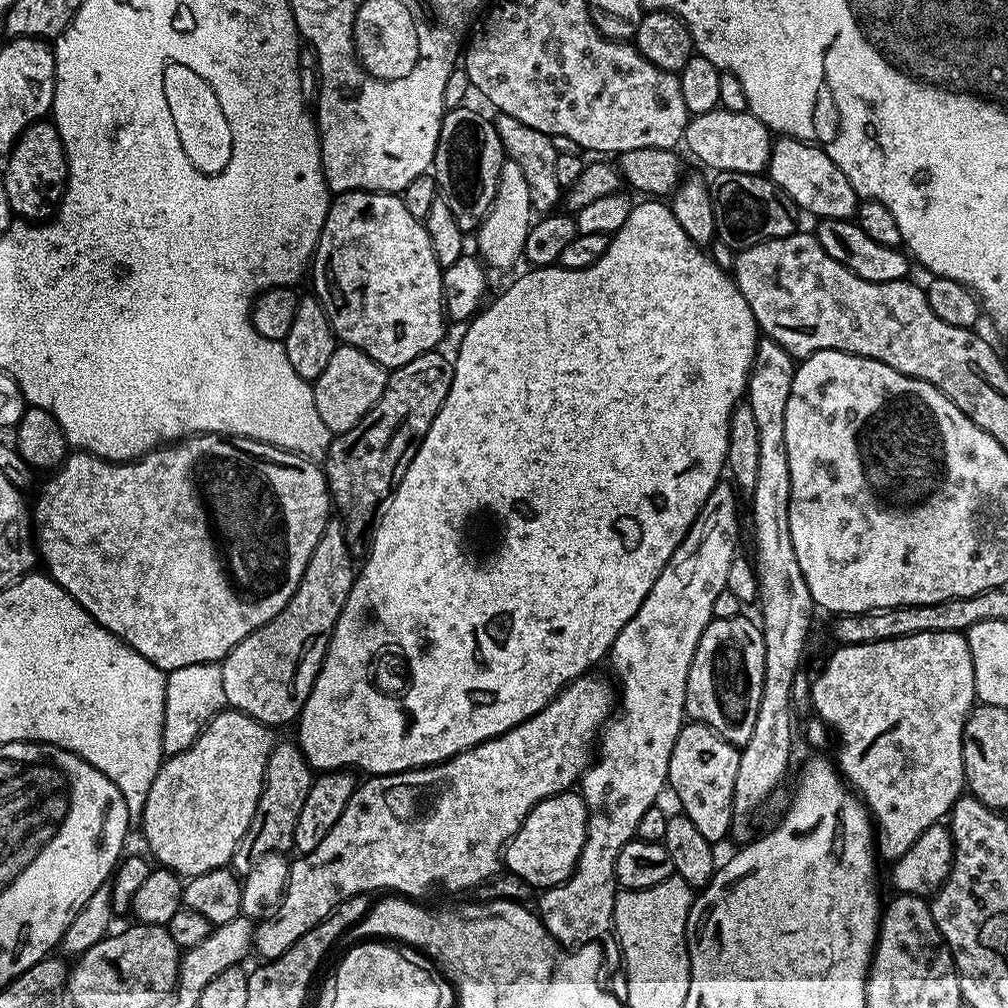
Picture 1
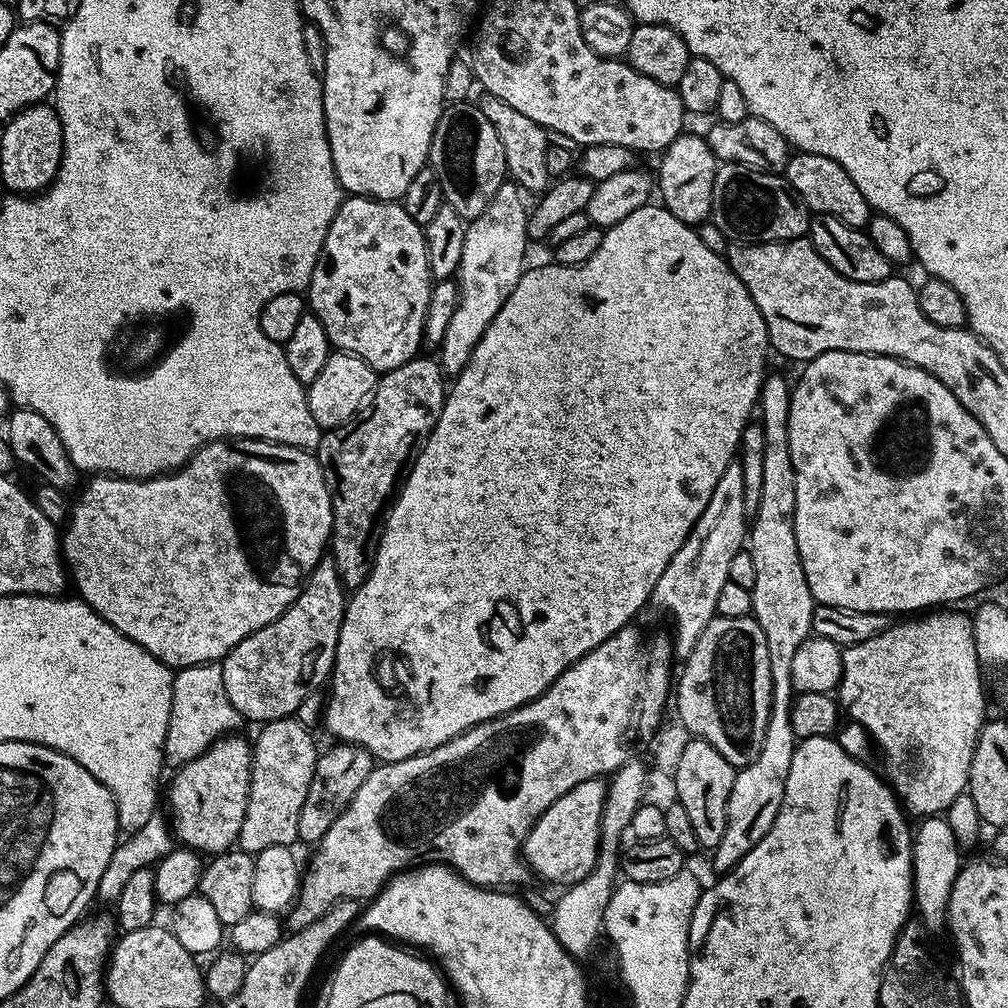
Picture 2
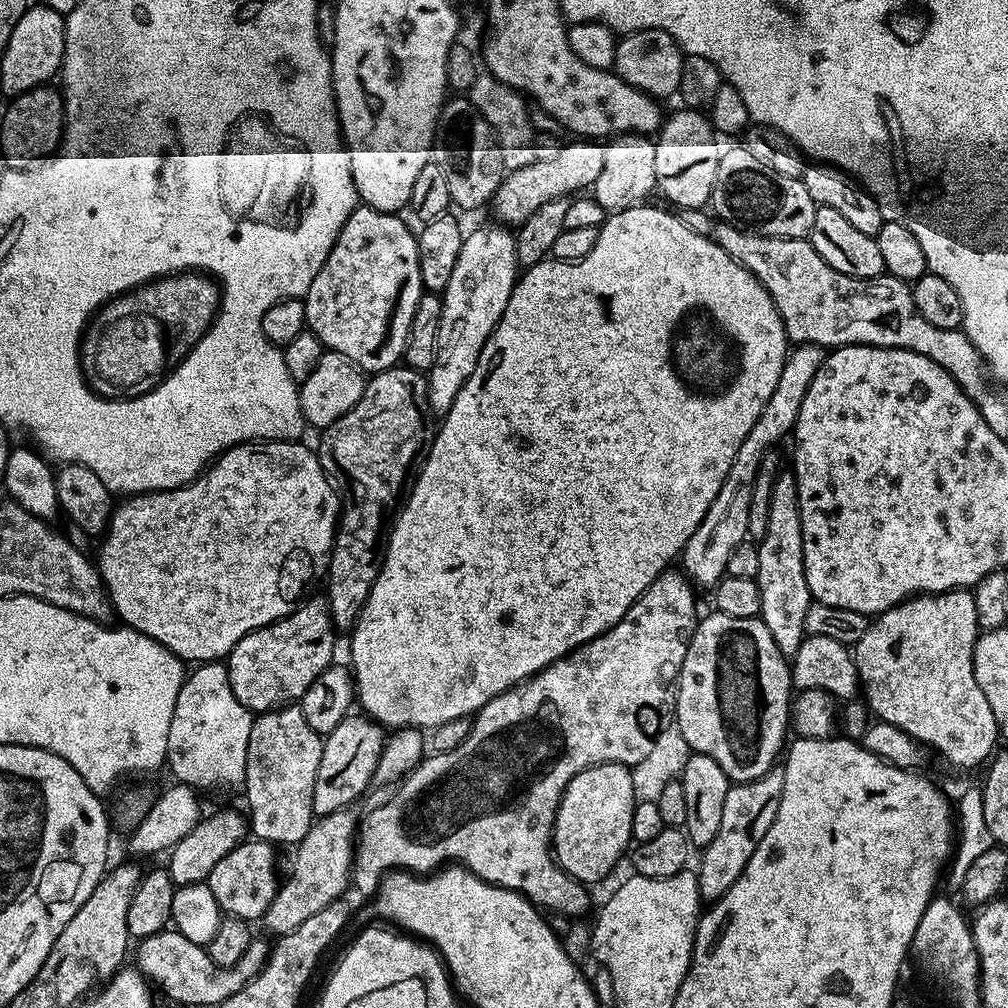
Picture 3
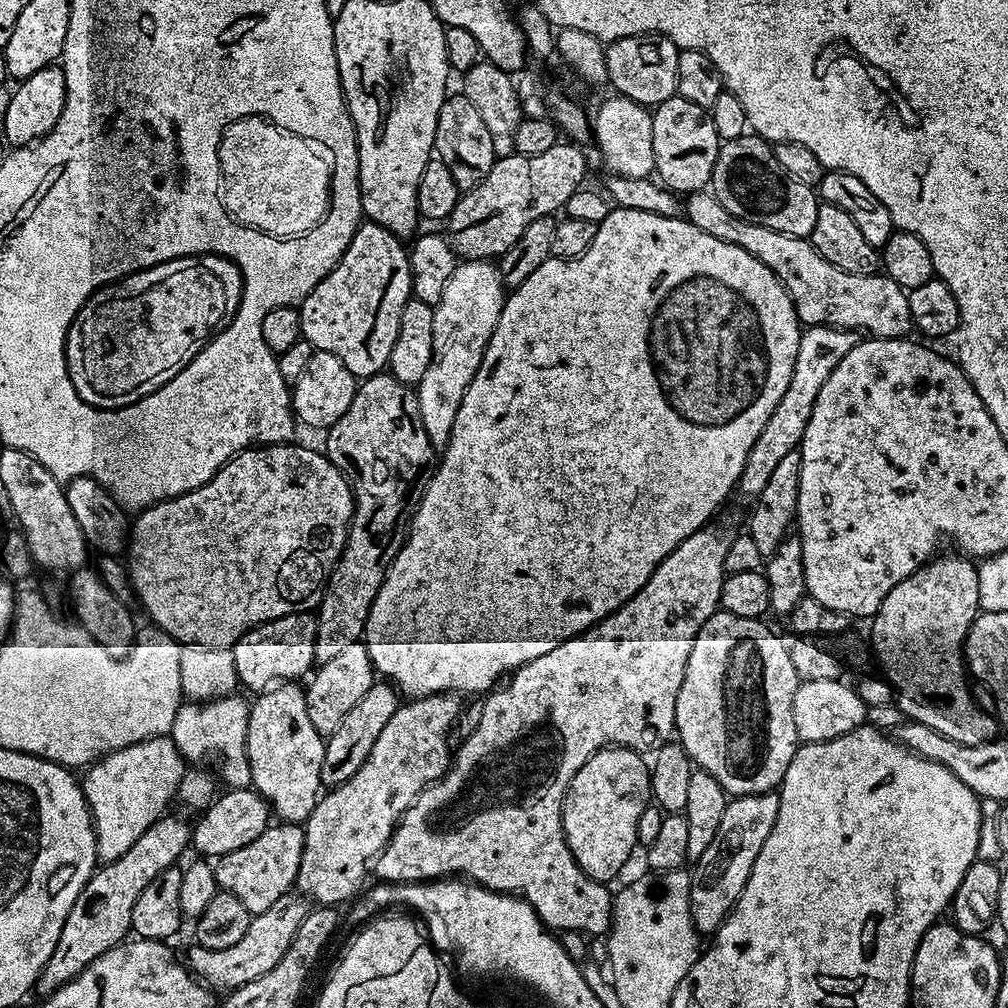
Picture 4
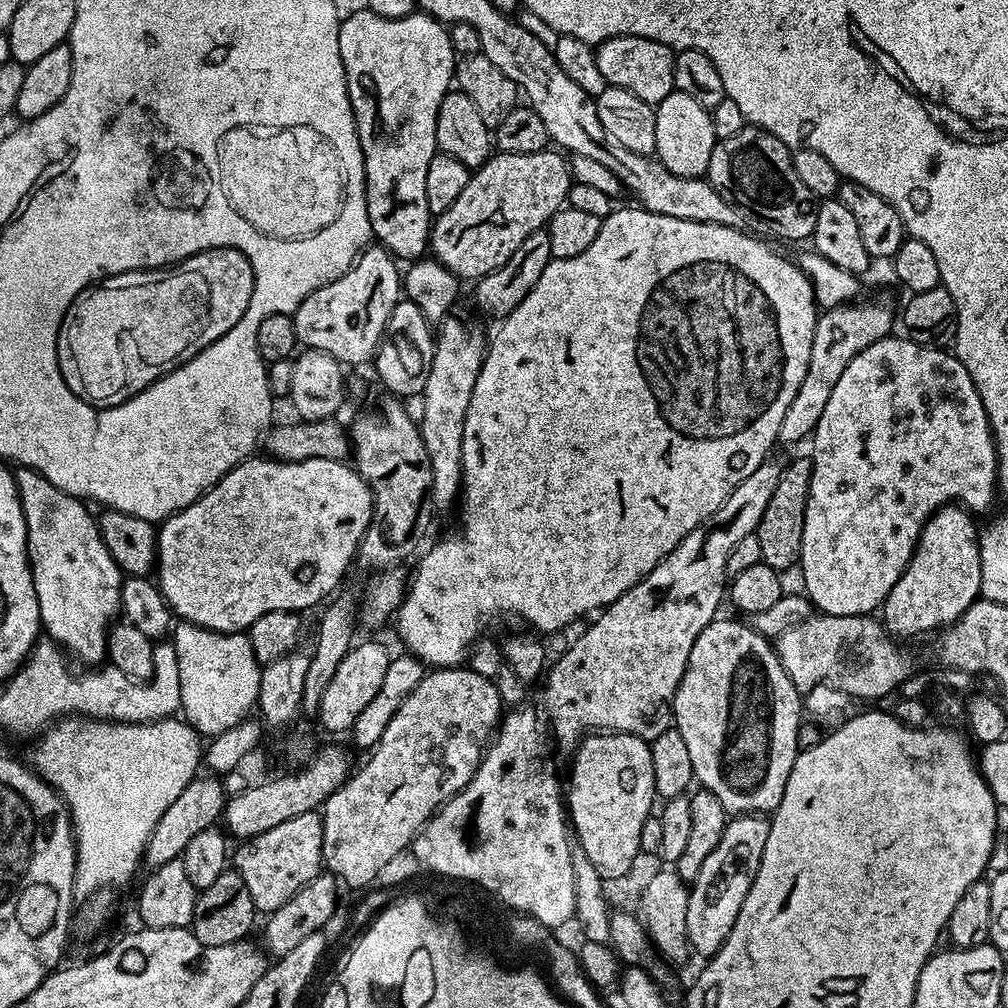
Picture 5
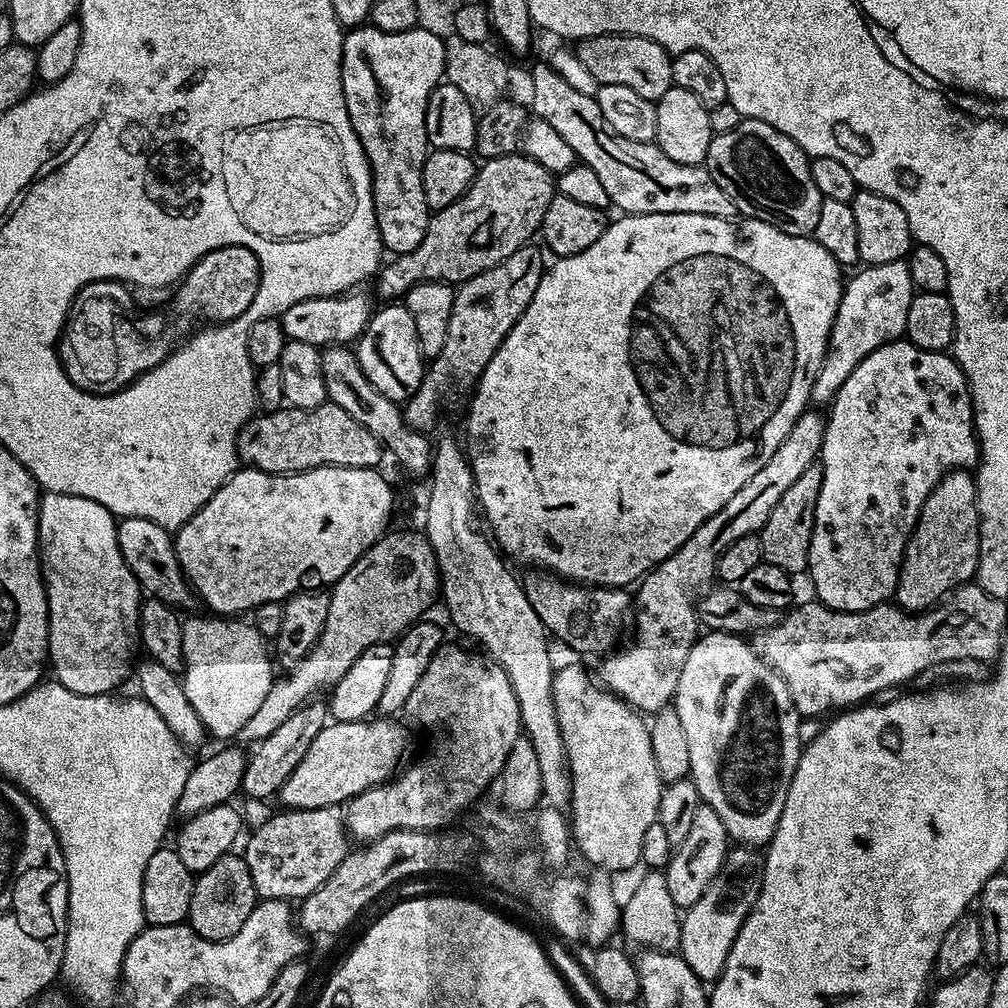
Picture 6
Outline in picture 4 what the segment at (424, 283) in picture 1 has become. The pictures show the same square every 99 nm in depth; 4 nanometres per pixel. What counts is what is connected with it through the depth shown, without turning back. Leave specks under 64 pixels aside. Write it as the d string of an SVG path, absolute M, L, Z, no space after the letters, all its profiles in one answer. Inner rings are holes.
M371 222L361 223L340 263L298 305L302 339L310 342L317 352L334 354L334 358L339 358L346 365L346 370L358 378L374 376L388 368L390 350L394 350L394 342L398 342L398 326L402 326L402 306L413 299L409 249L400 244L403 244L401 237L390 230Z

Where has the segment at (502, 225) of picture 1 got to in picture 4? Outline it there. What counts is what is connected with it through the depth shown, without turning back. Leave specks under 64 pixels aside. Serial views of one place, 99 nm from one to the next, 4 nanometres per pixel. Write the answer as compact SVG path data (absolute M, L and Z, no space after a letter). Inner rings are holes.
M466 260L457 263L450 282L446 282L446 290L442 290L442 298L433 307L432 357L415 390L426 438L430 438L432 447L437 450L443 450L450 442L458 406L462 406L462 398L466 398L466 390L470 382L474 382L478 366L482 366L482 354L486 354L486 346L498 326L505 299L506 285L499 267L491 260Z

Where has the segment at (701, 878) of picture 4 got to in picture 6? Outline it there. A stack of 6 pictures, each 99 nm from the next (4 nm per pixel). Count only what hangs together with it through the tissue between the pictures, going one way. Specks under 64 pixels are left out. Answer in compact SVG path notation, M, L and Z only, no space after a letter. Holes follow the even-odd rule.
M752 846L729 847L728 857L710 882L706 894L683 913L680 921L679 954L701 982L715 982L726 966L730 946L738 938L742 922L752 912L764 877L764 856Z

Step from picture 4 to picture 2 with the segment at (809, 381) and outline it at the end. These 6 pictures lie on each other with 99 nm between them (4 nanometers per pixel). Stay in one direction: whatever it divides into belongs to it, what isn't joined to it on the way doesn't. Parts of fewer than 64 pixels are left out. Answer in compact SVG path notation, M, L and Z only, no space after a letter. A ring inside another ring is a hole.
M734 462L726 466L726 474L718 478L718 486L714 486L714 494L710 494L706 510L702 510L694 530L690 530L678 554L674 554L670 566L662 570L662 578L658 578L658 586L654 586L652 591L651 603L672 615L672 624L676 627L674 652L677 657L688 657L702 630L706 630L709 622L717 616L718 593L722 591L722 586L726 586L734 554L745 547L746 525L749 520L746 514L742 466Z

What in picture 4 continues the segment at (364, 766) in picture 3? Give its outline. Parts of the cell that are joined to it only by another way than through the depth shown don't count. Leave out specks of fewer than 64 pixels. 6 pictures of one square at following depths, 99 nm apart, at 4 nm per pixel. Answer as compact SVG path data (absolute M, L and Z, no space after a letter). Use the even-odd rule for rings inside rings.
M376 682L351 707L346 714L346 718L343 718L338 728L327 737L324 745L320 783L325 789L337 788L339 784L354 778L354 774L358 774L358 770L362 766L362 762L366 762L366 758L370 754L370 749L374 746L378 734L382 734L386 722L390 722L390 718L394 718L394 714L399 710L401 703L401 693L393 685L387 682Z

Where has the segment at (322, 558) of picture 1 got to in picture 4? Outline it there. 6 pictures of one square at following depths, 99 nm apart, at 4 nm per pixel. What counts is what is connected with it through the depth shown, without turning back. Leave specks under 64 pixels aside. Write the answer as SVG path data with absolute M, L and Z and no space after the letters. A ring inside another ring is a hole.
M311 611L307 612L295 612L294 614L286 614L282 618L274 618L270 622L265 624L260 624L257 628L252 628L246 633L238 643L232 645L231 651L234 658L234 664L237 668L237 678L241 685L246 686L252 691L252 694L259 694L281 682L296 682L301 678L299 676L307 677L309 673L313 671L314 665L316 664L316 659L314 658L314 638L316 637L316 617Z

